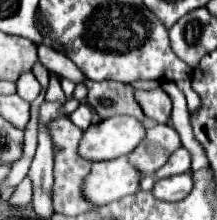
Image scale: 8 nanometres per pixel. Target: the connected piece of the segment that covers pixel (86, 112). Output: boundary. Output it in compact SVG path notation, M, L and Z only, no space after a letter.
M80 104L80 106L78 106L78 110L70 116L70 120L72 120L78 128L86 130L86 128L92 124L92 116L94 116L92 108L88 108L88 104Z

